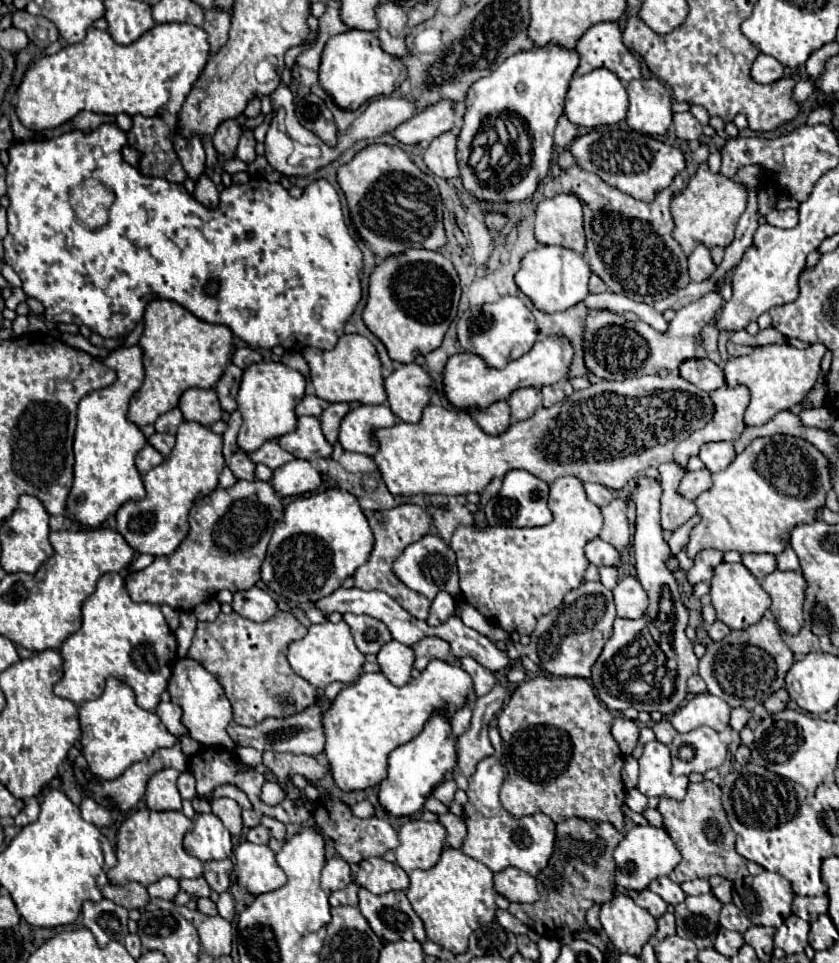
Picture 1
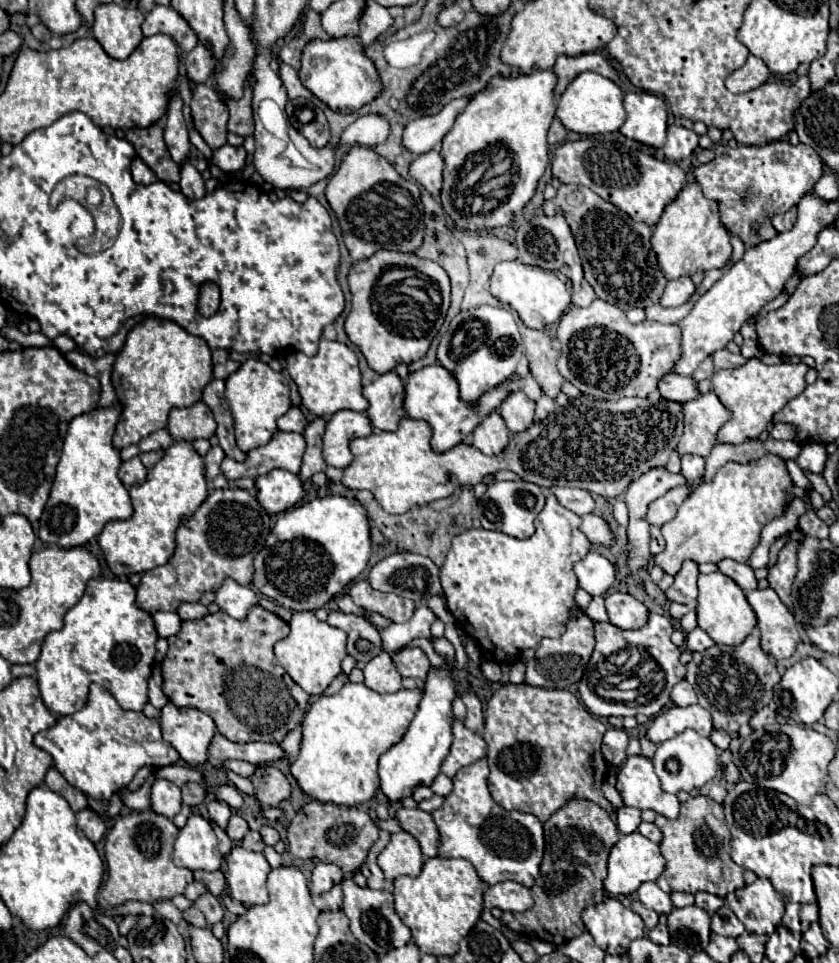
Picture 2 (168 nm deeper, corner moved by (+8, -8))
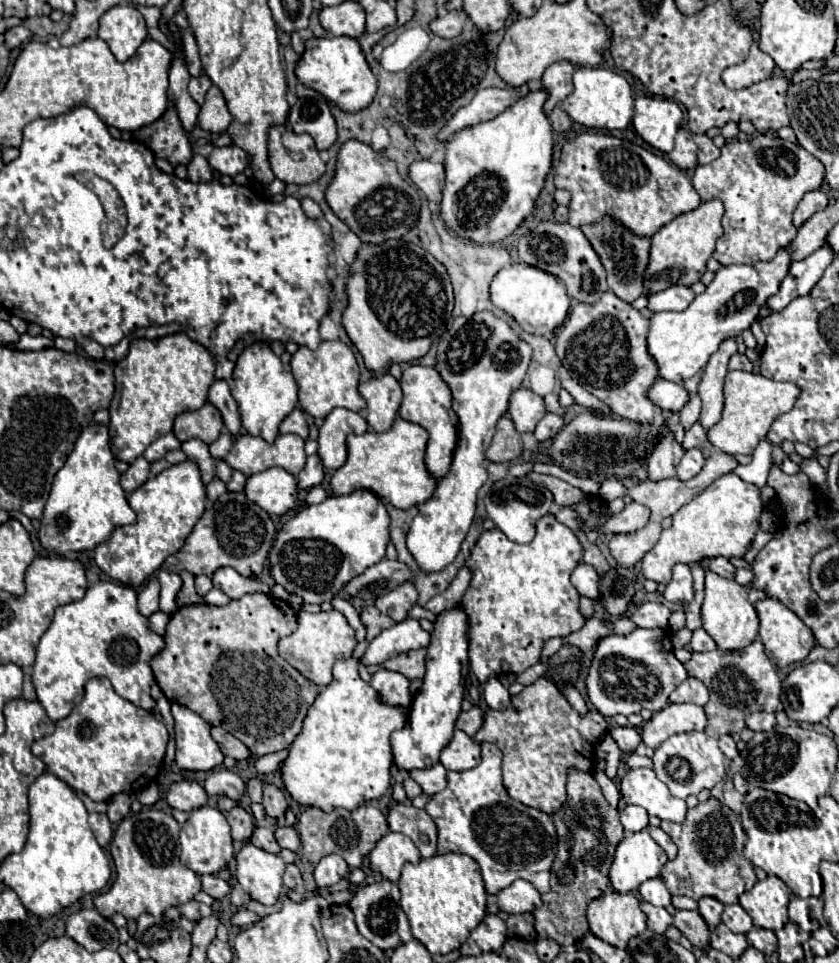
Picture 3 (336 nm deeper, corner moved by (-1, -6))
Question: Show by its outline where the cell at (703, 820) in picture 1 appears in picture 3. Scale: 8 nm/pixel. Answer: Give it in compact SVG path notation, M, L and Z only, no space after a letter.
M713 796L707 802L699 802L695 808L687 810L685 822L675 824L663 820L661 828L679 848L677 856L661 870L661 880L673 896L679 894L693 900L711 896L723 904L735 904L739 901L739 894L745 892L747 884L750 882L753 887L758 881L753 865L743 858L745 830L739 822L739 814L731 808L727 814L727 806Z

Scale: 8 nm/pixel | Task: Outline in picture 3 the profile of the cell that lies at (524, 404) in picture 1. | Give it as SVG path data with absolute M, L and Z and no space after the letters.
M519 388L509 398L509 416L515 424L515 428L523 432L533 432L537 422L545 416L545 404L543 398L527 388Z

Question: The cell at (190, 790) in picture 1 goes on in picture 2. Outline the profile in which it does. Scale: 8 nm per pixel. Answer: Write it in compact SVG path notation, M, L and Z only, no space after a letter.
M188 782L182 786L182 798L184 798L184 804L188 804L188 806L202 804L206 798L206 788L202 784Z

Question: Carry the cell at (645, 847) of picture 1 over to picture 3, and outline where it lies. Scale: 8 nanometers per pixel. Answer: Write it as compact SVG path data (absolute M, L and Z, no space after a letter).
M647 830L625 834L617 846L609 880L617 892L633 892L645 880L657 878L665 862L665 850L649 836Z

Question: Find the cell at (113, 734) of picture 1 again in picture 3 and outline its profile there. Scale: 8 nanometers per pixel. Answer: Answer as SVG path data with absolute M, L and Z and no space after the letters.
M91 678L85 684L85 698L81 700L81 704L77 704L67 718L55 724L55 732L51 736L35 740L31 750L47 764L49 772L67 782L71 788L85 792L95 802L105 802L121 792L135 794L145 784L155 780L155 776L159 774L159 766L165 758L167 742L169 732L165 724L153 716L153 712L147 712L117 696L107 678Z

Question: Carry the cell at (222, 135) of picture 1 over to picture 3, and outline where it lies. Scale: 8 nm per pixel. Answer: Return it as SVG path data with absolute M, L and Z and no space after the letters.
M211 86L199 110L199 126L211 134L221 134L229 128L231 120L233 116L225 104L221 90L217 90L217 86Z

